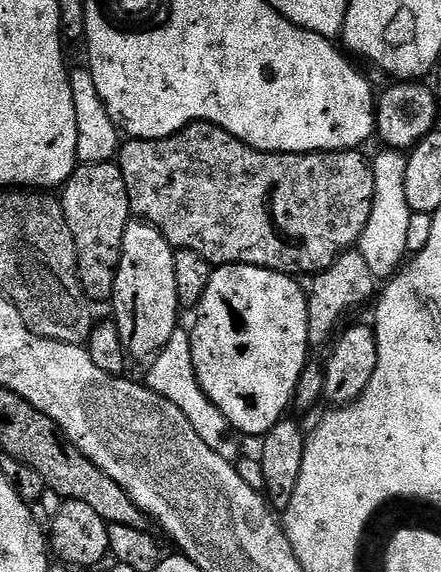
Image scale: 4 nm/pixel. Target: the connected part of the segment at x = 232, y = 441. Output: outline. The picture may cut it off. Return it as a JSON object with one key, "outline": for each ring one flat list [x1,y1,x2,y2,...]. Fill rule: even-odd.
{"outline":[[186,329,174,331,168,345,164,345,162,350,149,360,148,366,150,368,146,371,146,379,144,378,145,386,160,397,172,401,172,405,176,405,176,409,180,409,180,413,184,413,184,417,188,417,192,429,196,429,196,433,200,433,200,437,204,440,204,445,208,445,208,449,220,453,220,457,225,459,231,461,238,459,240,455,239,436,224,417,224,413,220,413,220,409,216,409,216,405,212,405,212,401,204,393,194,372,190,331]]}

